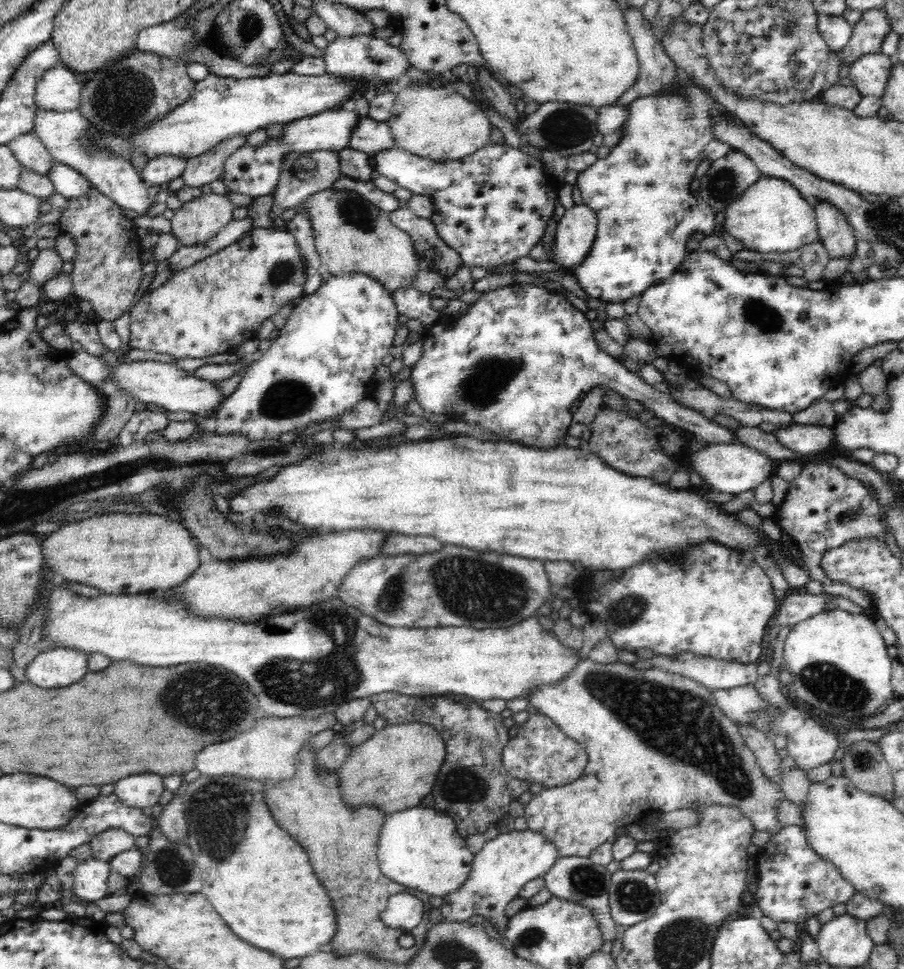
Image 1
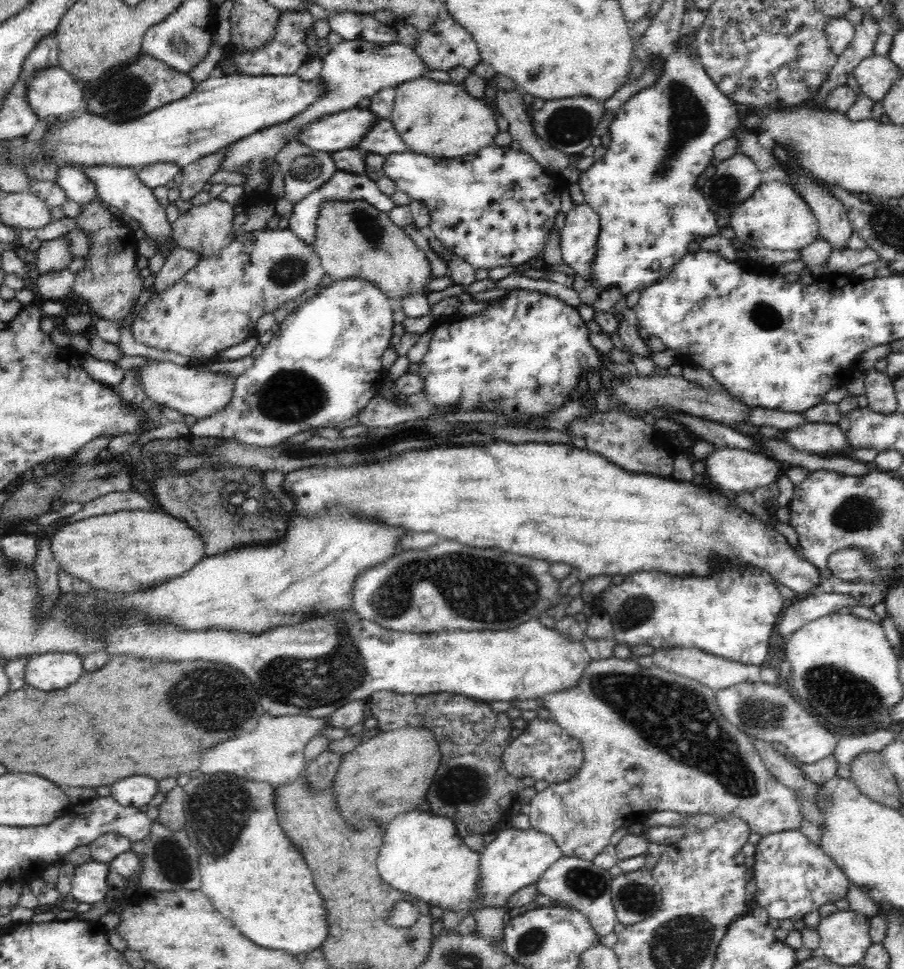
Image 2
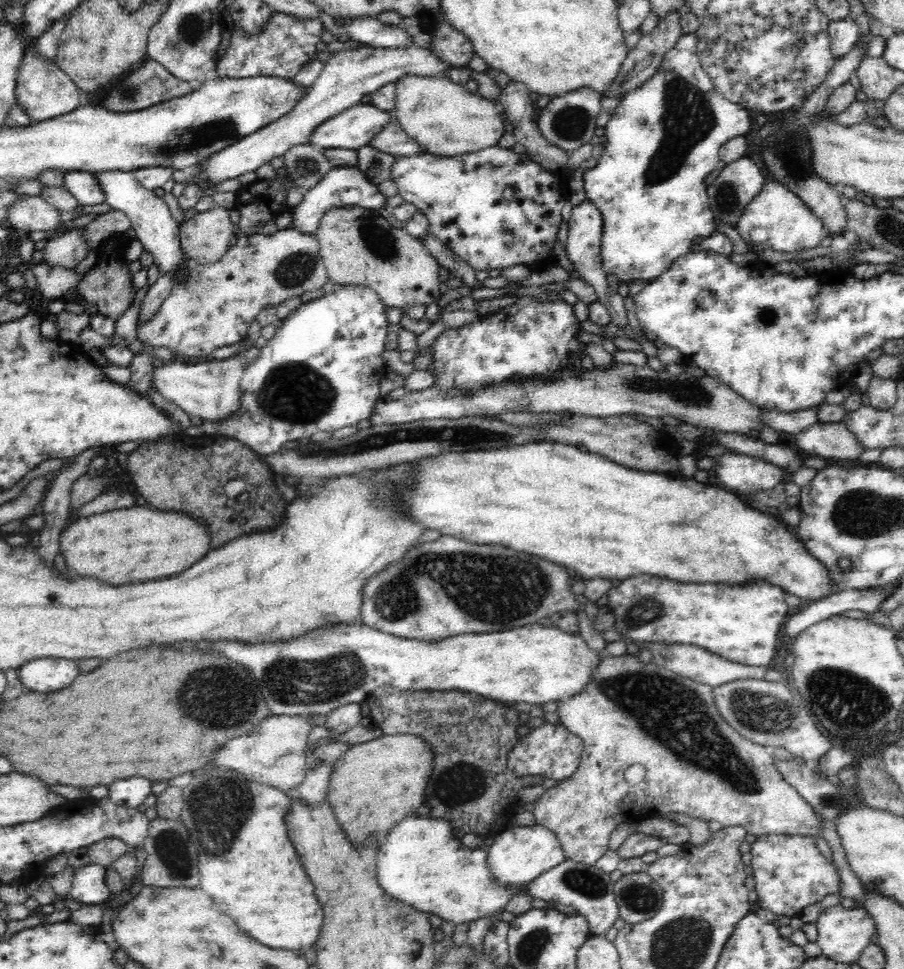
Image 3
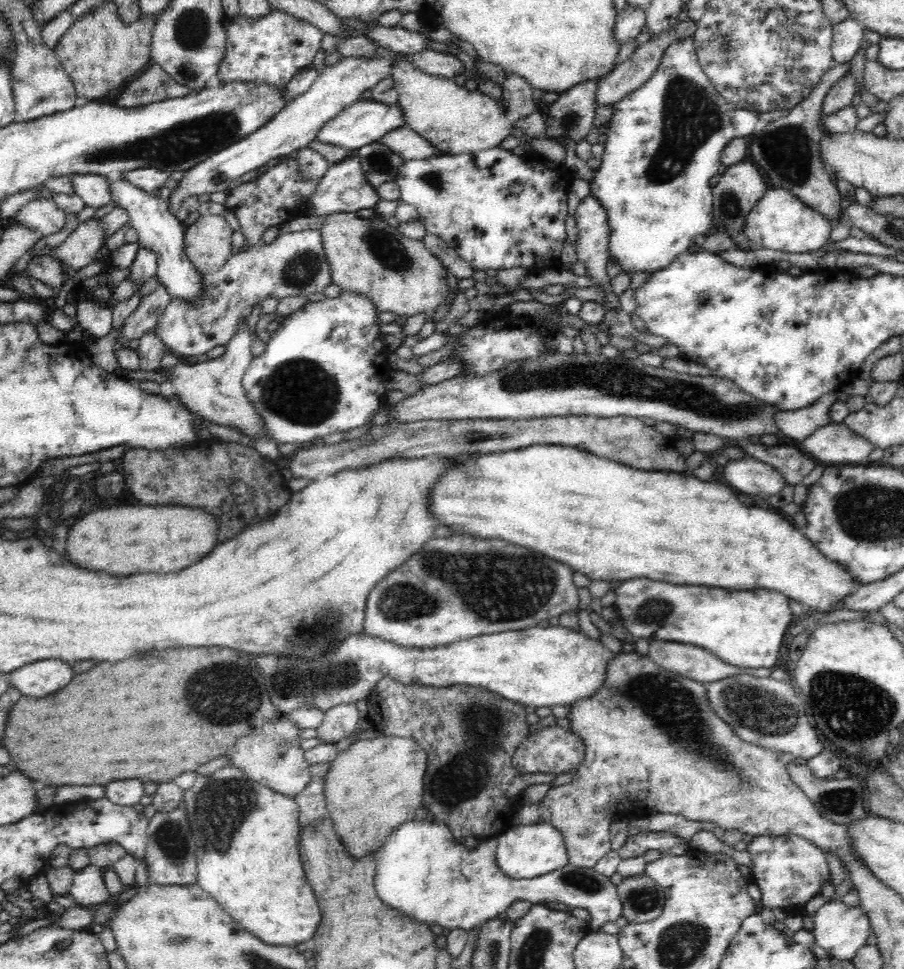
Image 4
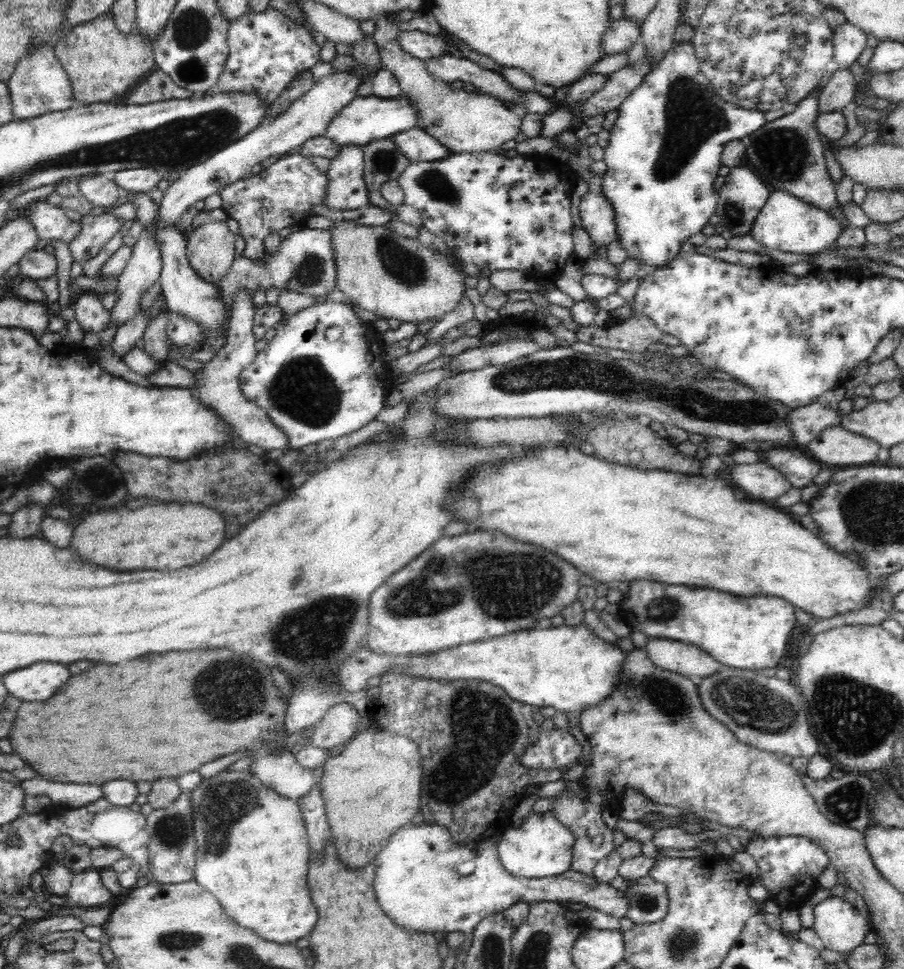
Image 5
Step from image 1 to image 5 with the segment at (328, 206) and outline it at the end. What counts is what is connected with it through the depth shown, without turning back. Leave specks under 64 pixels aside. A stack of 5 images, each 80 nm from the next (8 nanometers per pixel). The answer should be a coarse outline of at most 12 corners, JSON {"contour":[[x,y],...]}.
{"contour":[[335,221],[337,288],[393,324],[440,322],[467,275],[387,224]]}

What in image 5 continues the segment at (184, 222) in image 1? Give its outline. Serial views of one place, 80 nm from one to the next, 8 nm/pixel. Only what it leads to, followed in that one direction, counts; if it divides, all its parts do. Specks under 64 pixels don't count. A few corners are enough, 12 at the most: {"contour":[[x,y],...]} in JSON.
{"contour":[[208,219],[187,235],[188,262],[216,285],[236,258],[226,221]]}

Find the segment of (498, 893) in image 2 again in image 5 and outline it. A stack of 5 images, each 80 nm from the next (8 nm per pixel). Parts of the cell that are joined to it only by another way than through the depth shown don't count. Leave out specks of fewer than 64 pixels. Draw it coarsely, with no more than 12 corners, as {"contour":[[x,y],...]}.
{"contour":[[552,811],[529,813],[497,843],[520,878],[572,866],[575,835]]}

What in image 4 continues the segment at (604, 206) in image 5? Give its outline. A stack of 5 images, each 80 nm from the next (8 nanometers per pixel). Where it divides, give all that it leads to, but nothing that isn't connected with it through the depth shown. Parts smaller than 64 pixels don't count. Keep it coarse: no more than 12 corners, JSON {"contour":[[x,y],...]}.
{"contour":[[596,195],[577,206],[578,263],[607,296],[606,308],[620,310],[606,271],[610,225]]}

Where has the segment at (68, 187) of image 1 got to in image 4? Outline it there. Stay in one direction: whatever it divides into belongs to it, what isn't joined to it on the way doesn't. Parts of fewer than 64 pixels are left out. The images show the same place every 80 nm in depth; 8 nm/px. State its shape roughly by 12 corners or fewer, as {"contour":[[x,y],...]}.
{"contour":[[98,174],[72,175],[72,188],[86,206],[112,201],[110,181]]}

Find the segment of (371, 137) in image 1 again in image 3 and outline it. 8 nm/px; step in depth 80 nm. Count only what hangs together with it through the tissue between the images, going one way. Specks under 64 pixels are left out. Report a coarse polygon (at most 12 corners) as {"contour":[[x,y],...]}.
{"contour":[[398,123],[370,140],[394,156],[420,156],[424,149]]}

